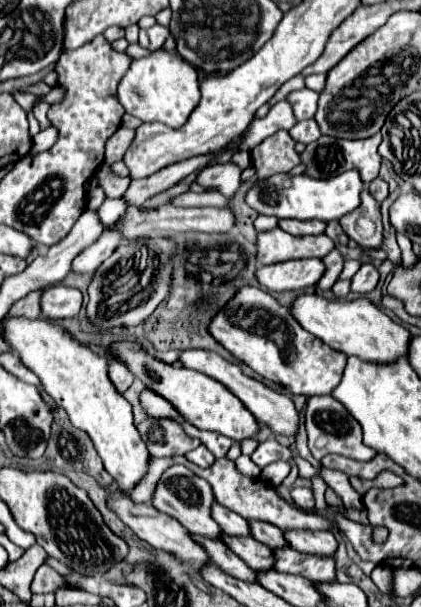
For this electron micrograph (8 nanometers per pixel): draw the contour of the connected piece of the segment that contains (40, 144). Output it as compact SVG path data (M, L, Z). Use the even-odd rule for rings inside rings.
M49 127L49 129L39 131L39 133L33 137L33 147L31 147L31 151L29 151L27 157L33 157L33 155L37 155L37 153L41 153L41 151L47 151L47 149L55 143L55 139L57 139L57 129L55 129L55 127Z

